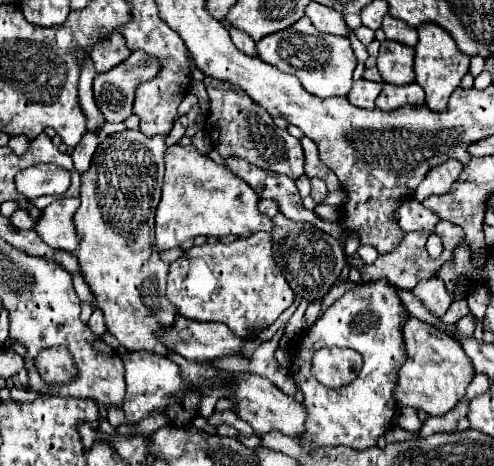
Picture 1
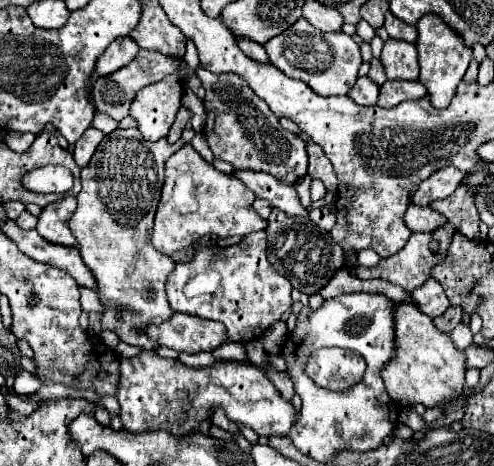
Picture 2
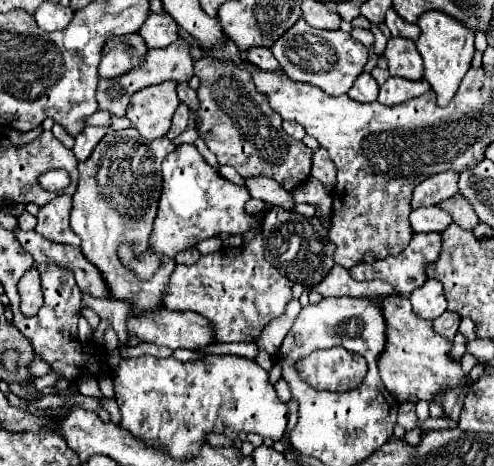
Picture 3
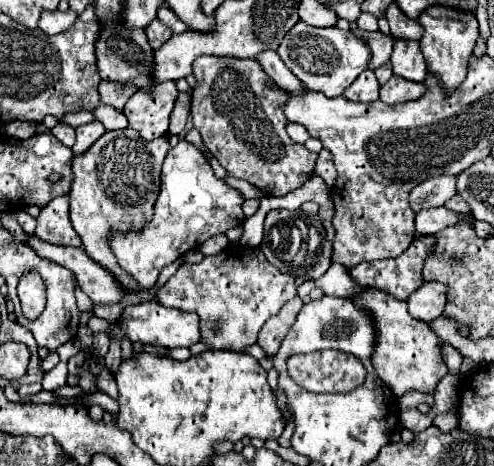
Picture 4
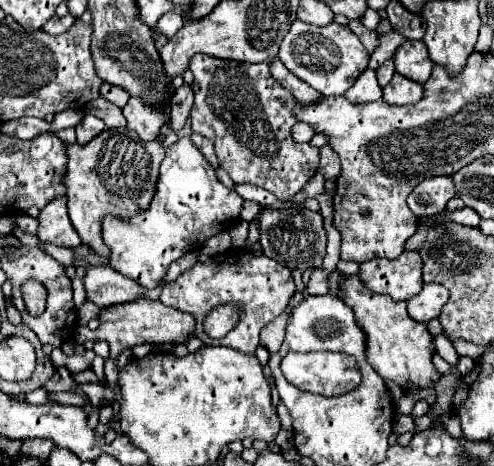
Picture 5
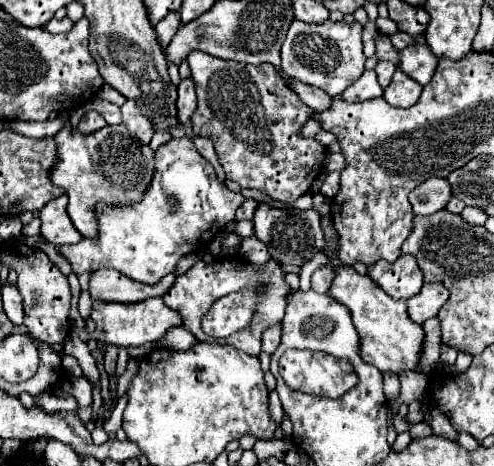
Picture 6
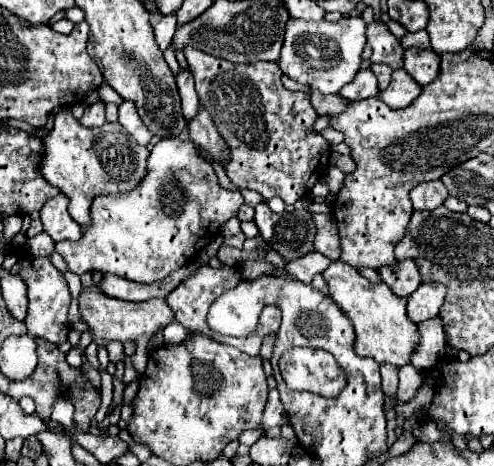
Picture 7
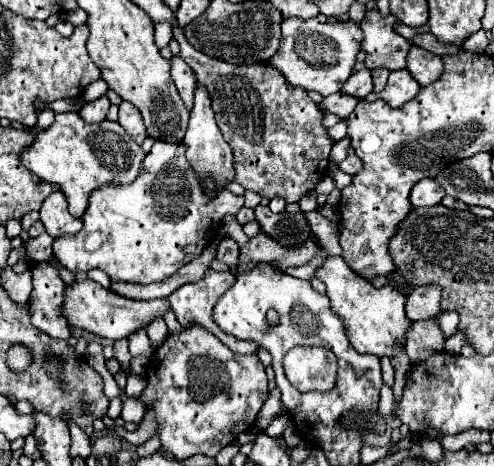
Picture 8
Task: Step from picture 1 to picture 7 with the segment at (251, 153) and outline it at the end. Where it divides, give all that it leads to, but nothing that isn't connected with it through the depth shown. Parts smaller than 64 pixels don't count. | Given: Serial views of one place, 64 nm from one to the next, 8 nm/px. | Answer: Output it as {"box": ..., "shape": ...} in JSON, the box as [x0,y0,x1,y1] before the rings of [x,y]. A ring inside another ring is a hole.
{"box":[184,46,330,204],"shape":[[[192,46],[184,48],[184,56],[188,60],[188,68],[196,80],[196,92],[200,96],[200,104],[210,112],[218,132],[228,142],[232,160],[226,166],[228,178],[240,186],[260,192],[266,200],[278,194],[286,204],[294,204],[298,198],[306,196],[312,186],[326,176],[330,144],[318,132],[314,132],[314,122],[318,118],[316,110],[310,104],[310,96],[306,92],[290,92],[282,84],[282,72],[276,62],[256,62],[252,64],[232,64],[228,60],[212,58]]]}

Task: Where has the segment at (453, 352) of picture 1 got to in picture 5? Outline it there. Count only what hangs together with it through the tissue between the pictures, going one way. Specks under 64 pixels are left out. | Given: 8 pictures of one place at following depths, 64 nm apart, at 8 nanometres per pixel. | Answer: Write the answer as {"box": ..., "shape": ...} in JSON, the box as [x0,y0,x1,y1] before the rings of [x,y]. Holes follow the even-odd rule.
{"box":[338,276,440,388],"shape":[[[342,276],[338,294],[356,316],[356,324],[366,334],[366,362],[384,378],[396,384],[416,384],[420,388],[430,388],[436,384],[440,374],[432,364],[432,336],[426,324],[414,322],[406,312],[406,302],[394,302],[390,296],[376,294],[364,286],[360,276]]]}

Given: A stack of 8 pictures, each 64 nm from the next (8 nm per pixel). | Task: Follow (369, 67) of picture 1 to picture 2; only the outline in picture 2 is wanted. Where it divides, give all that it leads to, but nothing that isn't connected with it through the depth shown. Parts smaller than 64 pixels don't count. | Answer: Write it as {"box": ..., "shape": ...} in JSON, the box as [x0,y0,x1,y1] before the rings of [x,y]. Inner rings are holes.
{"box":[368,58,386,84],"shape":[[[372,58],[370,62],[370,72],[368,72],[368,78],[372,78],[376,84],[384,84],[386,82],[386,74],[384,74],[384,66],[378,58]]]}

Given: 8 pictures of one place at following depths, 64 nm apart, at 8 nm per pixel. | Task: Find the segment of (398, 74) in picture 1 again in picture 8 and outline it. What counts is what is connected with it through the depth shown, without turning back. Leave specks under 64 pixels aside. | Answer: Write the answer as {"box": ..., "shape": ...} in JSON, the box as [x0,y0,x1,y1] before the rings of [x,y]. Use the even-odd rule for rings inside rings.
{"box":[408,46,444,86],"shape":[[[412,46],[408,52],[408,72],[418,80],[420,86],[428,86],[442,76],[444,64],[440,56],[426,52],[420,46]]]}

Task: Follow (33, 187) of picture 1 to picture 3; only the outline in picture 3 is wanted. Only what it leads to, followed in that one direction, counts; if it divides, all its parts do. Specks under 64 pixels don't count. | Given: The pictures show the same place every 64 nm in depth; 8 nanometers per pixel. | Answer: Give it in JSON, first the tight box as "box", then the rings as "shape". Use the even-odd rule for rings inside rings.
{"box":[40,170,70,192],"shape":[[[52,170],[52,172],[46,172],[44,176],[40,176],[40,184],[46,190],[58,192],[58,190],[62,190],[62,188],[66,188],[70,184],[70,176],[64,170]]]}

